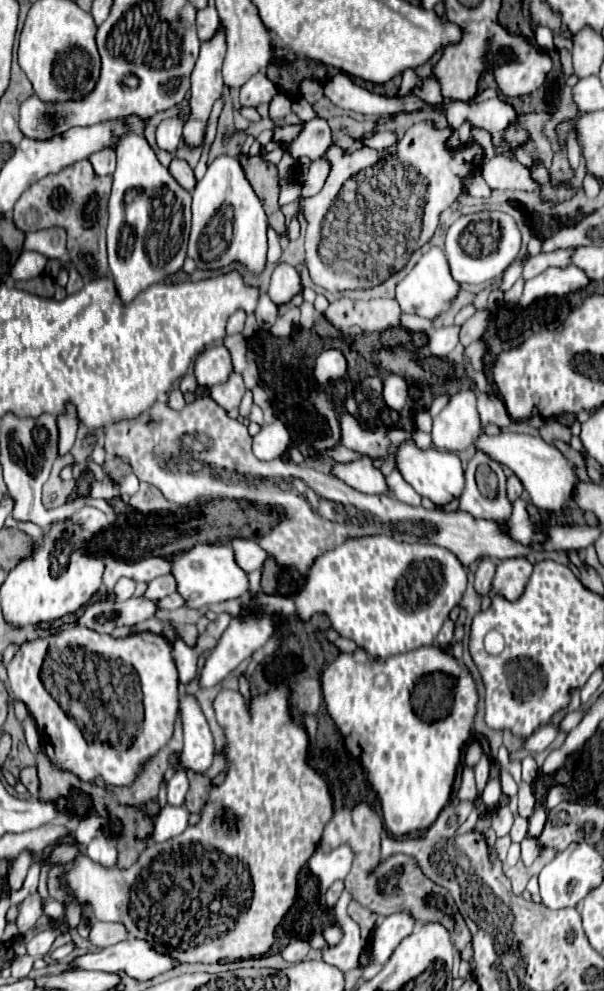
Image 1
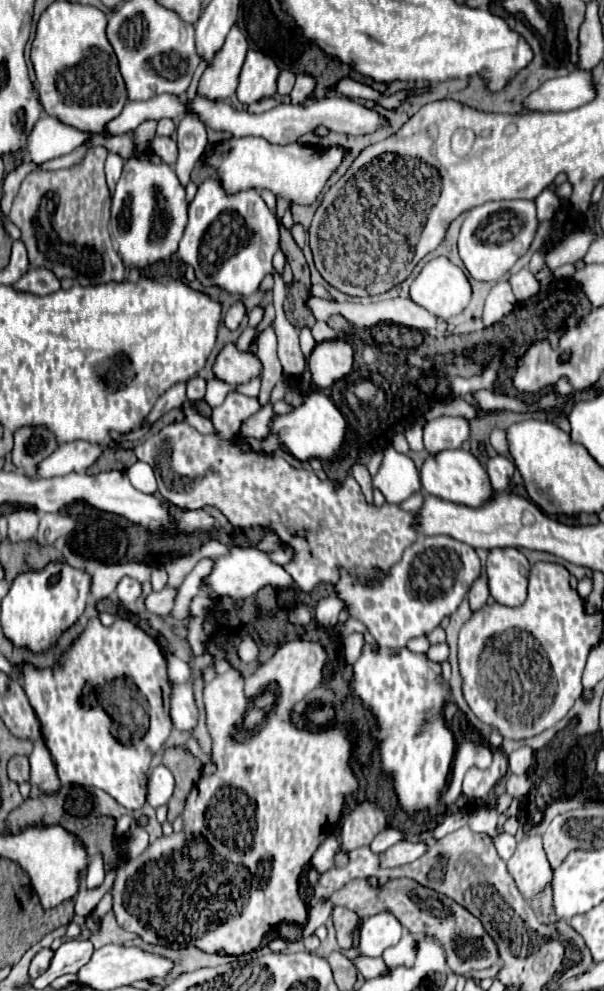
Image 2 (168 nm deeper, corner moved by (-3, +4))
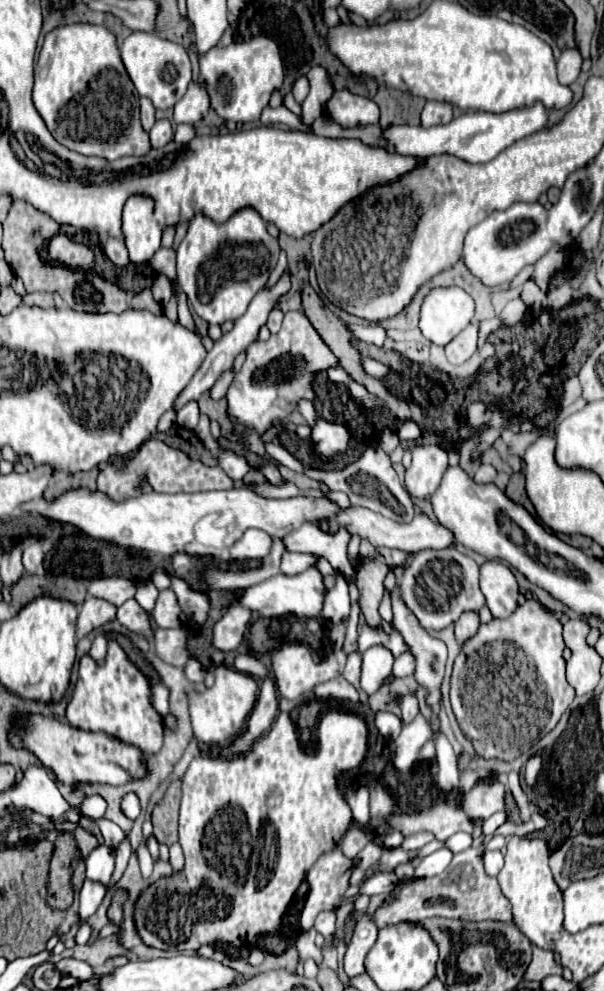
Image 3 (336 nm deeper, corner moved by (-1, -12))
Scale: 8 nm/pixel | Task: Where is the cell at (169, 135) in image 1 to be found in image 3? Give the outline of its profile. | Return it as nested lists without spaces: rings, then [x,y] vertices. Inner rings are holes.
[[[157,120],[155,128],[149,132],[151,136],[151,146],[153,148],[163,148],[173,140],[173,128],[169,120]]]

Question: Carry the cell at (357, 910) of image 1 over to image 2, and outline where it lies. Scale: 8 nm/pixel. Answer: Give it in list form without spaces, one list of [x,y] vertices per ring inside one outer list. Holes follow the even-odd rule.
[[[335,906],[331,918],[333,918],[335,930],[337,930],[337,942],[339,942],[339,946],[341,948],[351,948],[351,944],[353,944],[353,932],[359,926],[359,916],[355,912],[351,912],[349,908]]]

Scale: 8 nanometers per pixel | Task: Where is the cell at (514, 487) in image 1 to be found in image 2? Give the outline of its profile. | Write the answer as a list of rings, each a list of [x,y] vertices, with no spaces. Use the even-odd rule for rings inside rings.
[[[491,456],[491,460],[485,464],[487,466],[487,472],[489,472],[489,478],[491,478],[491,484],[497,492],[503,492],[507,490],[509,482],[511,482],[511,476],[513,476],[513,462],[509,462],[505,456]]]

